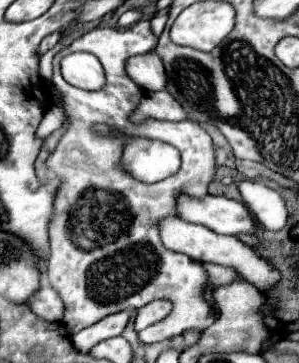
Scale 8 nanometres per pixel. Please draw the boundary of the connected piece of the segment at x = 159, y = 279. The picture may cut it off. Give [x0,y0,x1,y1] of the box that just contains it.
[45,20,219,344]

